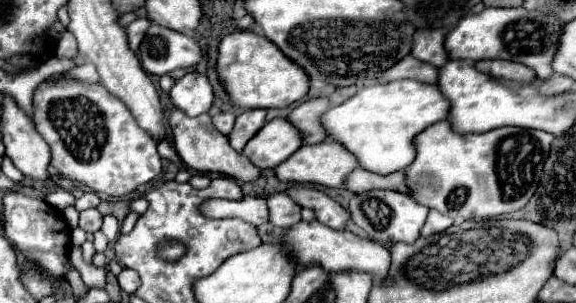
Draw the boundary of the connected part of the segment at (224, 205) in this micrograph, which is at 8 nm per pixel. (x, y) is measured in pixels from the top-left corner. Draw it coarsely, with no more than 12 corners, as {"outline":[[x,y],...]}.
{"outline":[[261,196],[207,200],[209,218],[241,218],[253,226],[269,222]]}

